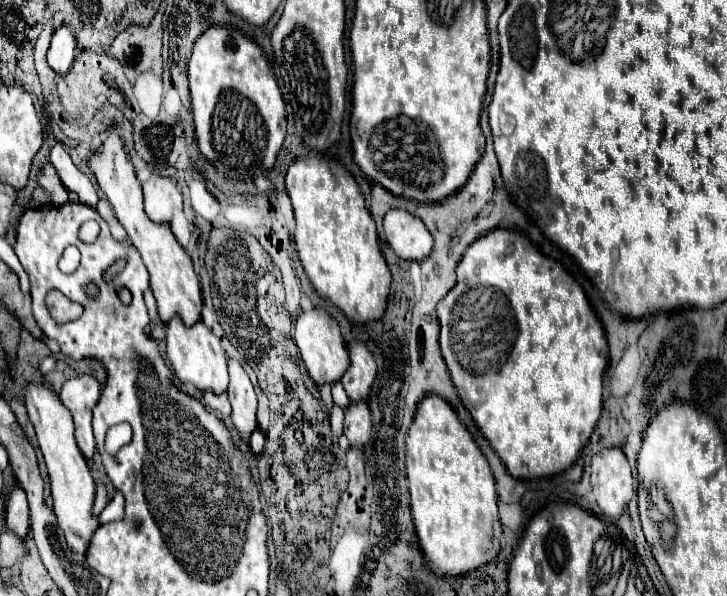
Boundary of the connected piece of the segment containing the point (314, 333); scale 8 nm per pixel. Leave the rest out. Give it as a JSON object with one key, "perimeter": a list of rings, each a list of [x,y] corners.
{"perimeter":[[[312,308],[312,310],[306,310],[298,316],[296,320],[296,334],[294,334],[294,340],[300,348],[300,354],[302,354],[302,360],[308,368],[308,374],[310,378],[320,386],[324,382],[336,382],[342,378],[342,374],[346,372],[346,368],[350,366],[350,360],[348,360],[348,350],[344,346],[344,340],[342,340],[342,334],[340,334],[340,326],[336,322],[336,318],[332,318],[328,312],[324,312],[322,308]]]}

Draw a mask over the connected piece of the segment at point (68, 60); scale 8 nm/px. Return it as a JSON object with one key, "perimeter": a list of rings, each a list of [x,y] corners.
{"perimeter":[[[62,24],[60,28],[56,28],[52,36],[52,44],[48,50],[48,64],[58,74],[66,74],[74,62],[74,54],[76,54],[76,36],[68,24]]]}

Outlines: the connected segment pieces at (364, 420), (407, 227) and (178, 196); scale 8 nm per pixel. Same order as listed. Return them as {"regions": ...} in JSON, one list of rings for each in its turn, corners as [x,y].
{"regions":[[[[366,402],[354,404],[344,410],[344,434],[350,440],[350,446],[362,448],[370,440],[370,428],[372,428],[372,416]]],[[[392,208],[384,216],[384,232],[392,250],[402,260],[424,260],[432,250],[432,234],[406,210]]],[[[152,176],[142,184],[142,190],[146,214],[154,222],[170,222],[174,212],[180,212],[184,206],[182,190],[172,178]]]]}

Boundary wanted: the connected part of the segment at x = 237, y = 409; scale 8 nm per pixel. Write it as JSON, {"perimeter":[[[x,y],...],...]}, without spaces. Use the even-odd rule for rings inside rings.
{"perimeter":[[[228,358],[228,372],[230,372],[228,398],[232,404],[232,424],[242,434],[242,438],[248,440],[252,430],[258,426],[254,386],[242,364],[232,358]]]}

